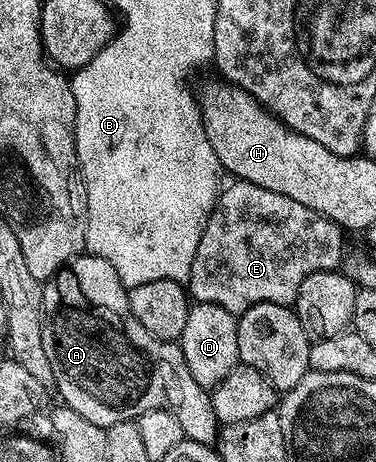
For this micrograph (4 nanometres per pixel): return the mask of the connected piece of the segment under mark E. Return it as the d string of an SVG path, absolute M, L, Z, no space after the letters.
M236 180L219 197L215 210L206 218L203 234L193 255L189 293L196 302L216 305L233 314L241 314L257 303L277 303L294 306L297 291L309 275L331 271L336 268L339 248L343 245L344 234L339 226L322 217L317 211L265 187L250 185L248 181Z

